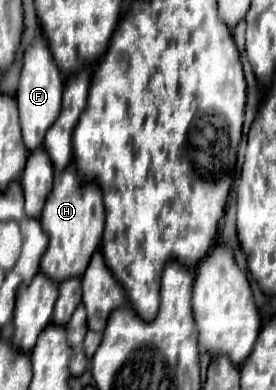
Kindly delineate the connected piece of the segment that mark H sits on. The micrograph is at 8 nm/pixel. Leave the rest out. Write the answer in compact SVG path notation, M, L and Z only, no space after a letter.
M72 164L64 172L56 174L54 190L46 200L40 222L44 232L48 234L48 248L40 260L40 272L58 284L72 276L82 276L102 238L104 204L100 188L96 184L82 184Z

